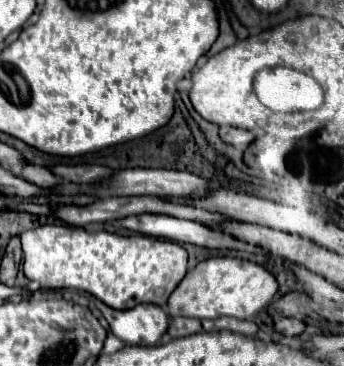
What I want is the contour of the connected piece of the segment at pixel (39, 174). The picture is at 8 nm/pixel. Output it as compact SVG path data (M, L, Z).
M26 164L20 170L18 176L24 178L24 180L28 180L28 182L32 182L32 184L36 184L36 186L40 186L40 188L54 188L58 184L56 176L48 168L36 166L36 164Z

